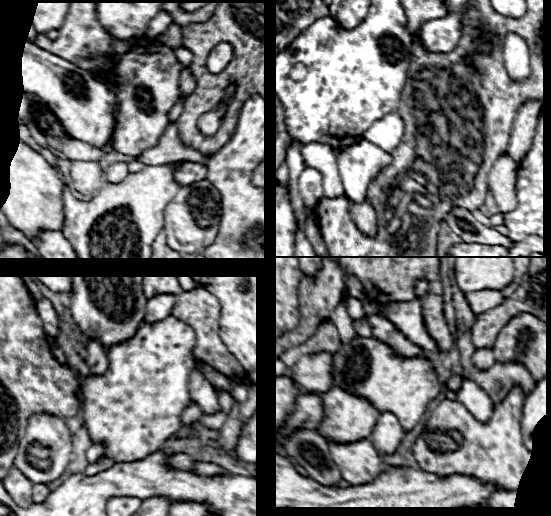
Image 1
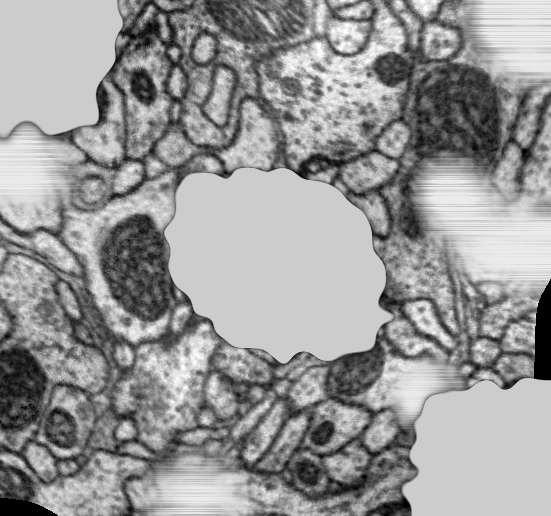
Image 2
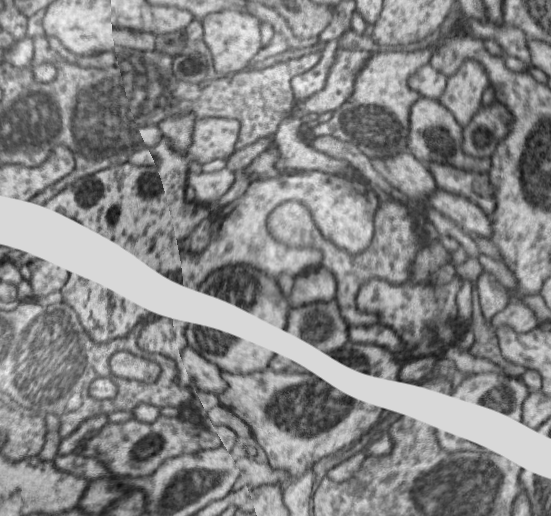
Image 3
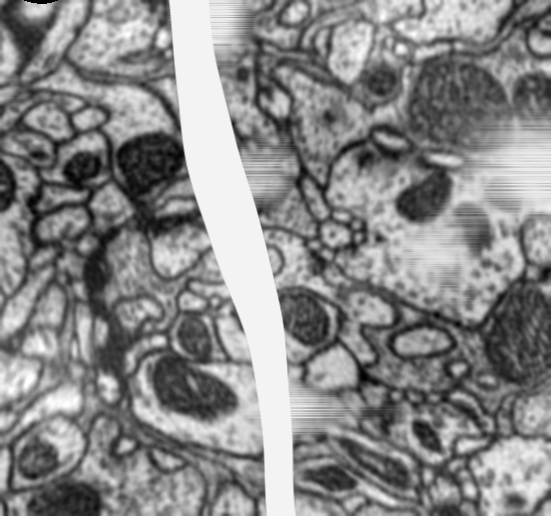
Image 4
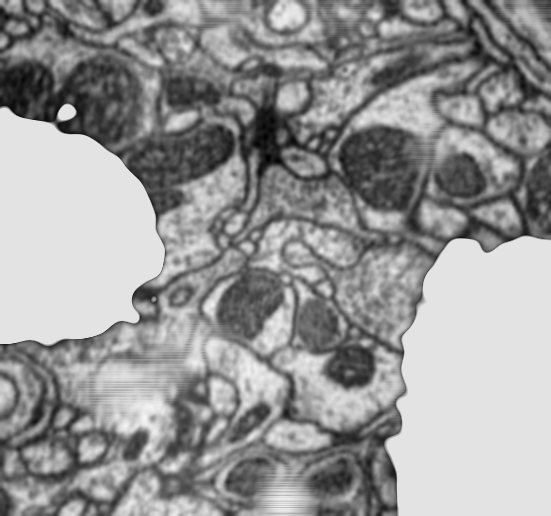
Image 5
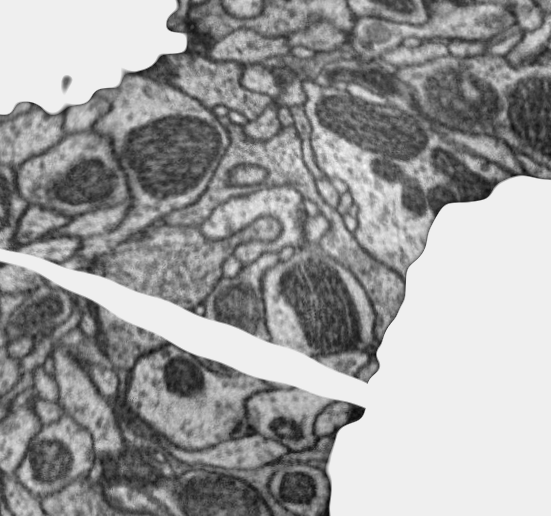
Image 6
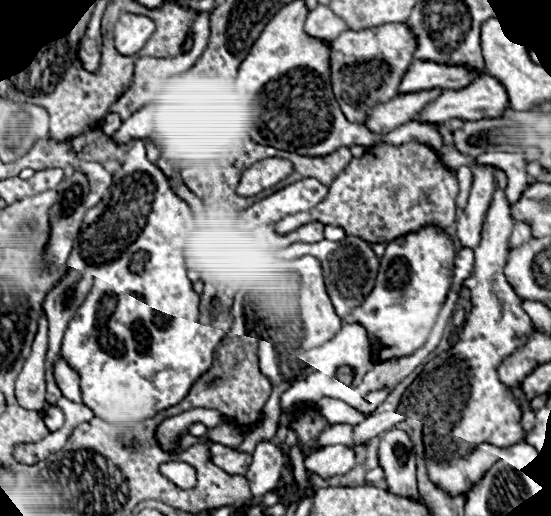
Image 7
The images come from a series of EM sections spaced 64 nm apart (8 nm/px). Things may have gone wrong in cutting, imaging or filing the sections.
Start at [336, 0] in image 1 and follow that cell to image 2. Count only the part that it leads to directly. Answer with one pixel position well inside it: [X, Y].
[361, 10]

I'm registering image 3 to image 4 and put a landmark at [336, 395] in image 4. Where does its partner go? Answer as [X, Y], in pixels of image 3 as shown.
[213, 397]

